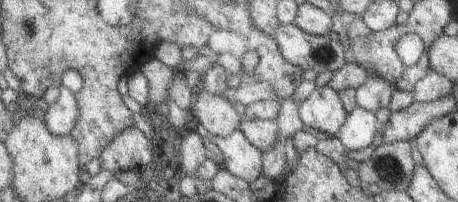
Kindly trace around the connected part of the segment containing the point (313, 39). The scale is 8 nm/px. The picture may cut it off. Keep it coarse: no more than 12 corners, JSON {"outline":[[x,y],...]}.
{"outline":[[278,25],[282,58],[303,70],[334,72],[349,59],[340,40]]}

